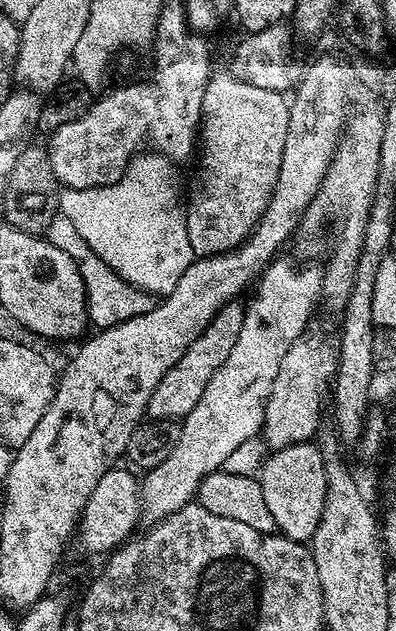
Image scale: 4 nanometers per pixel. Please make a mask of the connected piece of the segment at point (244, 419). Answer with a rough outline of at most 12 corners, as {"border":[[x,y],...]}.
{"border":[[273,260],[238,343],[140,481],[148,523],[264,427],[286,351],[324,292],[319,264]]}

